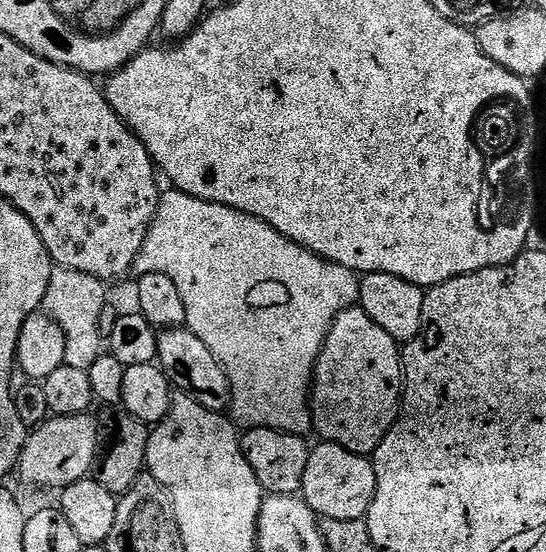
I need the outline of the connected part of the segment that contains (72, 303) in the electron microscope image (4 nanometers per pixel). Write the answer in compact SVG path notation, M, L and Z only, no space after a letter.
M53 267L50 286L46 290L46 298L42 308L62 328L62 333L65 334L66 338L65 363L74 366L74 370L88 372L90 366L94 366L94 362L98 362L98 358L105 351L106 336L103 331L100 333L100 322L102 323L105 319L105 309L109 301L107 301L108 292L104 288L107 288L105 281L94 278L90 274L82 274L82 270Z

